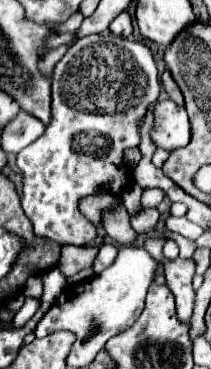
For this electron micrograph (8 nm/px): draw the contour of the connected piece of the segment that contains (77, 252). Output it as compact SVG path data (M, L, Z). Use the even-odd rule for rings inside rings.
M62 245L62 253L60 253L60 261L58 261L58 269L62 271L64 277L72 277L78 271L90 267L92 263L82 263L82 247L74 247L74 245Z

